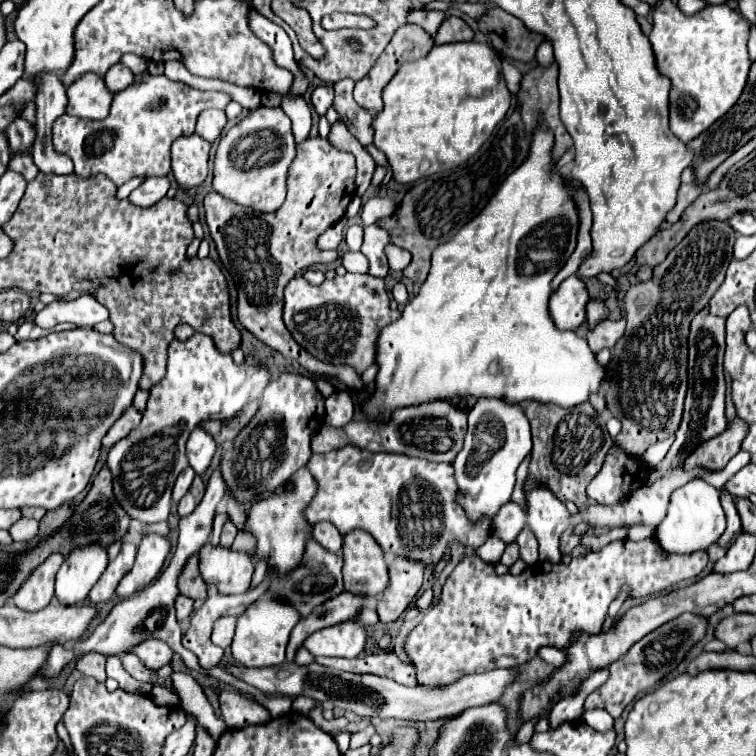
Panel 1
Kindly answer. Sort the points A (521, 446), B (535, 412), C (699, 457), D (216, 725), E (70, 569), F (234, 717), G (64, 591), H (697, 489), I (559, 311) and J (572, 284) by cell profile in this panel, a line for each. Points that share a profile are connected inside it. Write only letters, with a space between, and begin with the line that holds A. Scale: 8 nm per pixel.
A
B
C
D
E G
F
H
I J

